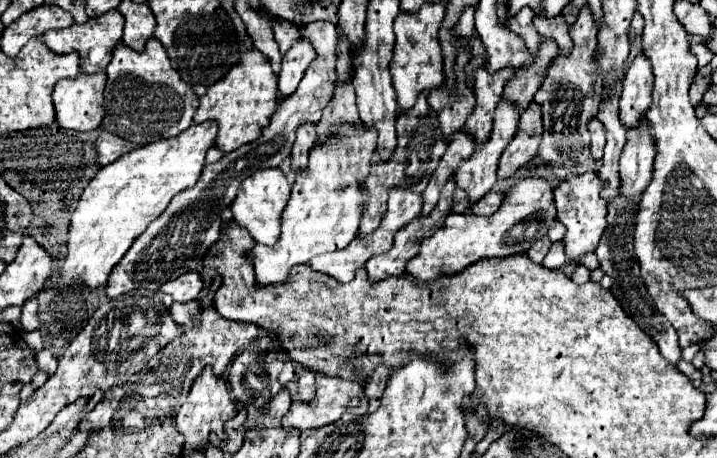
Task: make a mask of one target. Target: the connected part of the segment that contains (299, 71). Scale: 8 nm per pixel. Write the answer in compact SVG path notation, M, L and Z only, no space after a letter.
M298 39L294 47L282 59L282 71L278 73L278 101L280 97L288 97L288 93L296 91L300 77L304 77L308 65L314 61L316 53L308 39Z

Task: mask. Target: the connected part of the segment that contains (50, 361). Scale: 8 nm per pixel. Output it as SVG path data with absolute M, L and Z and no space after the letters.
M42 349L38 355L36 355L38 359L38 367L42 369L42 371L48 371L50 375L56 371L56 367L58 367L58 359L50 353L50 351L46 351L46 349Z

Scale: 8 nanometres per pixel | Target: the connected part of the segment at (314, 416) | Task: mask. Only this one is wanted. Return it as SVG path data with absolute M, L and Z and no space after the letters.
M316 377L316 395L310 403L292 403L290 411L282 419L282 427L286 431L298 429L318 429L324 425L330 425L338 421L344 413L354 413L354 415L364 415L368 411L368 399L364 395L364 387L360 381L346 381L340 377Z

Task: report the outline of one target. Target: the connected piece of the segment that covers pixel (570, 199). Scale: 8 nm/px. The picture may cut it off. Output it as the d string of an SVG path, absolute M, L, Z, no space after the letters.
M584 173L580 177L568 177L568 181L558 185L558 189L554 191L556 211L558 211L556 219L566 227L566 235L562 239L566 257L574 263L578 263L584 255L596 251L598 241L604 229L608 227L606 201L600 197L600 187L602 187L602 181L596 173Z

